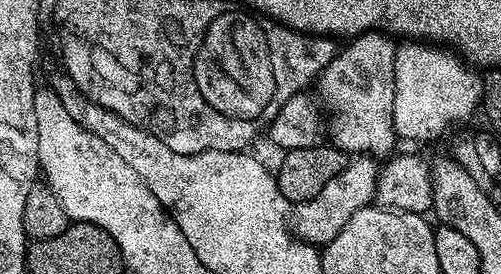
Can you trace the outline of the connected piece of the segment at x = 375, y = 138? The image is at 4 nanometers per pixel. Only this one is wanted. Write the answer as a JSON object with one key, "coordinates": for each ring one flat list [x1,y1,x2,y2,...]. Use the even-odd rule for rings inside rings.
{"coordinates":[[375,30,347,44,350,45,343,47,316,79,317,99,334,111,334,125,328,128,329,139,333,147,347,154,389,157,398,144,392,118,397,43,387,33]]}

